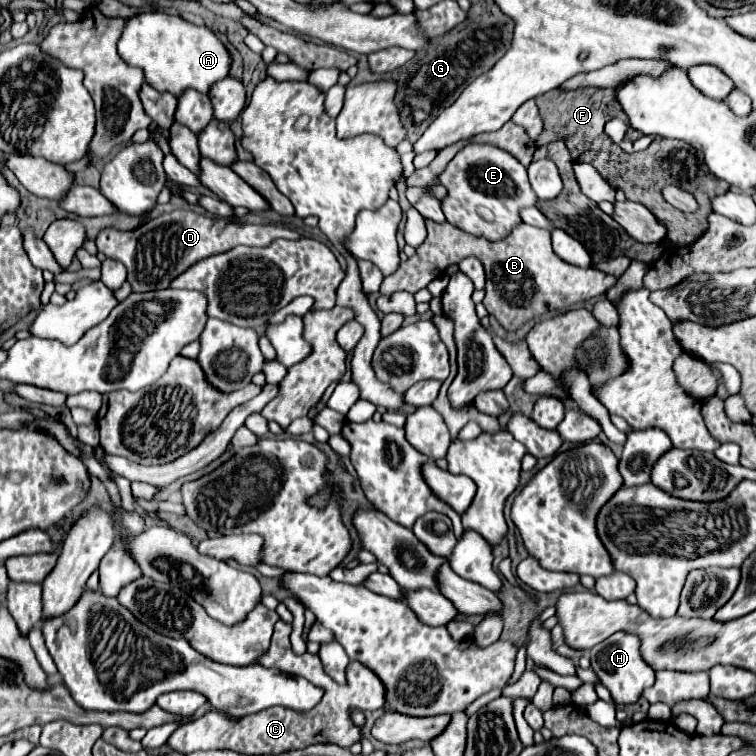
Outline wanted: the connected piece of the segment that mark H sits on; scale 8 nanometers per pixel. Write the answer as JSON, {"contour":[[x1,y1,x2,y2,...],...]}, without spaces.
{"contour":[[618,631,618,633,610,635,608,639,600,641,598,645,594,645,590,649,590,661,592,661,592,669,600,677,602,685,608,687,608,691,612,693,616,703,622,703,622,705,636,703,640,699,642,689,646,689,654,683,654,669,642,659,640,639,626,631]]}

